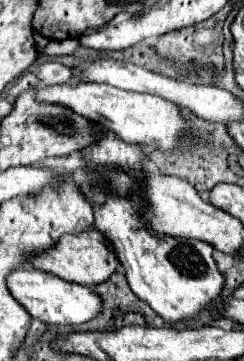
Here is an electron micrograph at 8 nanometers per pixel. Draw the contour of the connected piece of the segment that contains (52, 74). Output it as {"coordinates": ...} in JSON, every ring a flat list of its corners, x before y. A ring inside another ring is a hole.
{"coordinates":[[44,63,40,65,36,75,44,85,58,85,58,83,66,83,72,77,72,67,62,63]]}

